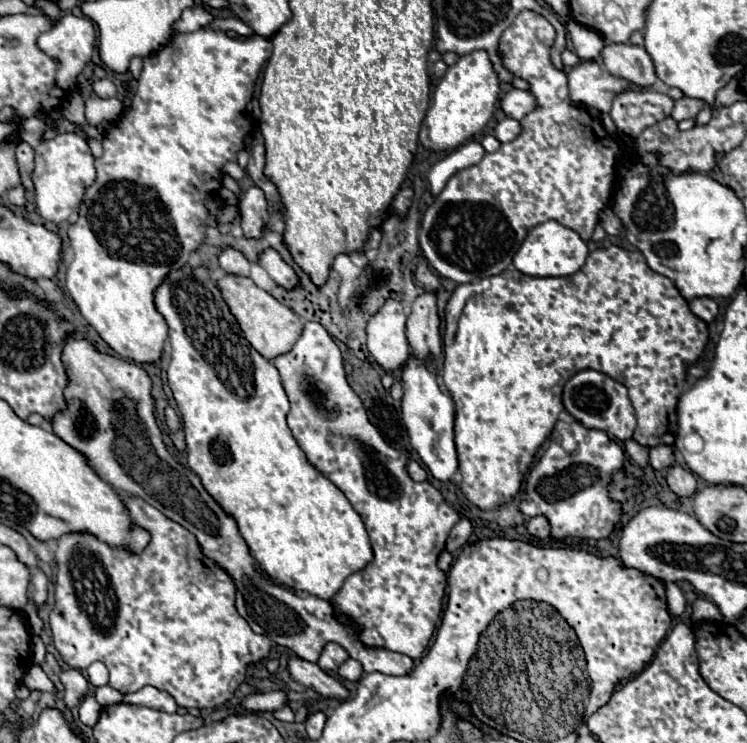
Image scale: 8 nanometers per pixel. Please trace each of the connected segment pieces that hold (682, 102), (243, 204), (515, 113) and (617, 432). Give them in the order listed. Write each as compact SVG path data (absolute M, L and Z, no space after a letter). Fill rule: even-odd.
M682 97L676 101L676 107L672 111L672 119L674 121L682 121L682 119L694 119L698 115L698 111L704 107L706 103L700 99L690 99L690 97Z
M252 185L244 197L238 203L240 213L242 213L242 229L244 237L260 237L264 233L264 227L270 221L268 215L268 205L264 199L264 191L256 185Z
M512 89L502 99L502 111L512 119L522 119L526 113L534 111L536 105L538 105L536 97L530 91L520 91L520 89Z
M590 369L580 371L566 383L564 407L578 423L592 427L592 429L602 429L610 437L616 437L620 441L632 439L632 433L636 429L636 415L634 415L634 407L628 399L626 387L598 371L590 371Z

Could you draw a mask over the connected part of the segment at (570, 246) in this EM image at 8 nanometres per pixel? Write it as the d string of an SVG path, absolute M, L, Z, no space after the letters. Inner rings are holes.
M550 219L528 231L512 263L520 273L530 277L566 277L566 275L574 275L584 265L586 257L588 257L586 241L576 231Z

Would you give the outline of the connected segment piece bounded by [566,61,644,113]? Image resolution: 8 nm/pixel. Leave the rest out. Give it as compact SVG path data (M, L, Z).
M580 61L578 65L570 67L566 75L568 75L570 99L586 107L594 107L600 113L610 113L612 101L618 93L630 89L644 91L644 87L636 87L626 79L618 79L610 75L596 61Z

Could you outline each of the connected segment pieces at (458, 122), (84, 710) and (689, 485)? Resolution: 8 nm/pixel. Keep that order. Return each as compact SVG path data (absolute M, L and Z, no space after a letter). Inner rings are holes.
M484 49L462 55L438 83L420 129L420 143L430 151L448 151L472 139L490 121L500 97L500 81Z
M88 695L88 697L80 703L78 711L80 711L80 721L82 721L84 725L90 725L90 727L92 727L92 725L98 721L98 715L100 715L100 711L102 711L102 705L100 705L92 695Z
M672 465L668 469L666 483L668 483L670 491L674 491L678 497L690 497L690 495L694 495L694 491L698 487L696 477L688 469L684 469L680 465Z

